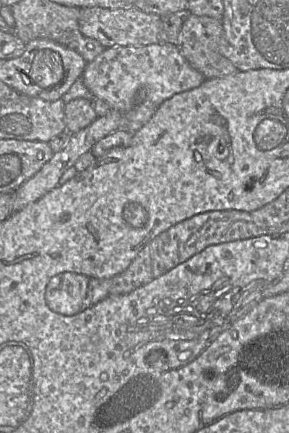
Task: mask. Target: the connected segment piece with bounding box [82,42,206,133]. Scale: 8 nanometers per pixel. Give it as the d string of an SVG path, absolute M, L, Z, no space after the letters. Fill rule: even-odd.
M159 42L146 46L105 48L86 64L82 80L94 98L103 100L111 110L123 115L121 129L134 133L151 118L163 101L200 86L206 78L189 64L177 45Z

